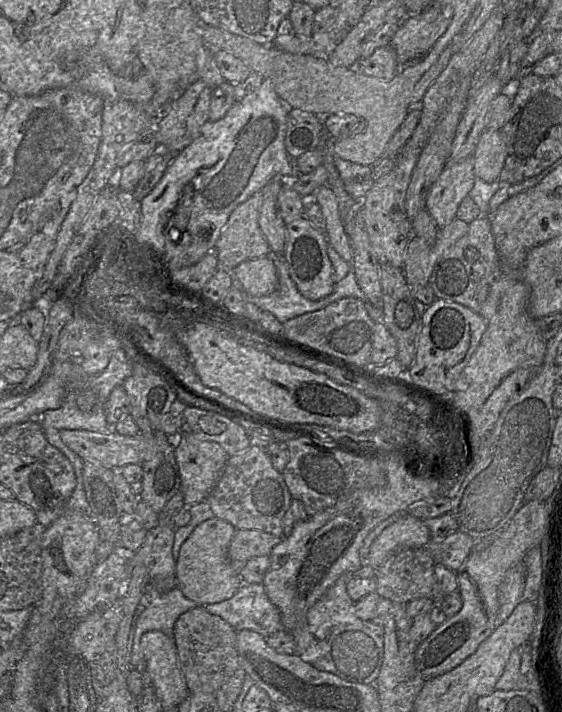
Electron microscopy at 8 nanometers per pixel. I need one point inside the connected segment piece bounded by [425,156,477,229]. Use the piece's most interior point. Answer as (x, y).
(455, 182)

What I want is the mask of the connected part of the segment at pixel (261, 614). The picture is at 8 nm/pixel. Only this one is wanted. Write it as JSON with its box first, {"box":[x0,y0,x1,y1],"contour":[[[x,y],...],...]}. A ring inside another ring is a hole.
{"box":[204,583,284,638],"contour":[[[242,583],[238,591],[231,598],[219,603],[207,604],[204,607],[209,613],[223,618],[236,631],[251,630],[266,638],[284,629],[280,611],[270,601],[261,583]]]}

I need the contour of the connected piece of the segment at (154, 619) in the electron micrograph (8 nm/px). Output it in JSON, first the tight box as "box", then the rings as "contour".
{"box":[130,584,197,674],"contour":[[[147,584],[143,596],[144,611],[136,621],[130,672],[138,671],[144,674],[144,661],[141,651],[141,637],[148,631],[161,631],[172,636],[178,617],[186,611],[197,607],[197,603],[188,599],[182,591],[175,587],[167,593],[158,592]]]}

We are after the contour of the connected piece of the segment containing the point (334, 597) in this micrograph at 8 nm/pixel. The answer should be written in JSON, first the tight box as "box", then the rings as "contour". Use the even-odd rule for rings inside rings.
{"box":[293,572,384,685],"contour":[[[352,572],[344,573],[326,591],[326,593],[307,611],[302,623],[293,631],[297,645],[296,654],[319,671],[335,674],[339,678],[353,683],[374,685],[384,656],[383,626],[372,620],[361,620],[355,614],[355,602],[347,593],[347,582],[352,578]]]}

